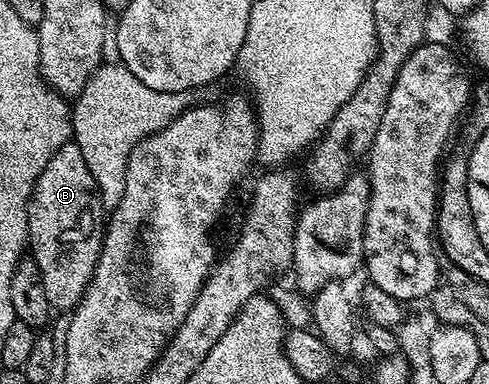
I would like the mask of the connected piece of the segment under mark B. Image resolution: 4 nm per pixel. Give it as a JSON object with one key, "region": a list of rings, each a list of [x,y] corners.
{"region":[[[72,141],[64,143],[55,157],[47,161],[47,169],[39,173],[33,186],[33,196],[29,198],[28,246],[31,257],[39,265],[39,273],[43,273],[43,290],[47,292],[50,308],[57,310],[58,307],[61,313],[65,313],[65,310],[68,312],[81,302],[101,256],[102,238],[101,191],[95,185],[95,177],[91,177],[91,169],[87,169],[87,161],[83,161],[83,153],[79,153],[79,145]]]}

